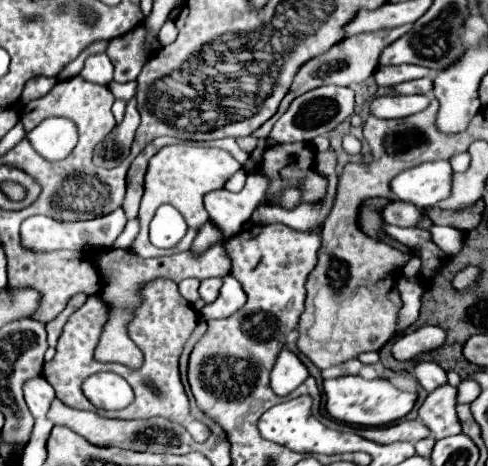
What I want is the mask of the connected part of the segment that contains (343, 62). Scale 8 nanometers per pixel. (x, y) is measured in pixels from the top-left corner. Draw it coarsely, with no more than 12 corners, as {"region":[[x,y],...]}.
{"region":[[413,28],[351,36],[301,66],[277,114],[267,138],[291,102],[319,86],[367,80],[385,46]]}

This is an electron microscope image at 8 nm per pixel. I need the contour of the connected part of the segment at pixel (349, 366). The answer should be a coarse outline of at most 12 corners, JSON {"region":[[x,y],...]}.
{"region":[[347,360],[337,366],[325,368],[321,376],[337,378],[357,374],[363,364],[359,360]]}

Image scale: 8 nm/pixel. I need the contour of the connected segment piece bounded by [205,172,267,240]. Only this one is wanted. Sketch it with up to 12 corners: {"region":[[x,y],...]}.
{"region":[[251,172],[241,192],[205,196],[209,220],[225,240],[241,232],[267,178]]}

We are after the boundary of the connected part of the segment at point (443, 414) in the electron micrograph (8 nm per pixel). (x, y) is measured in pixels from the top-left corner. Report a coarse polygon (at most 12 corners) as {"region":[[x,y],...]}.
{"region":[[453,386],[429,392],[419,420],[435,440],[461,432]]}

